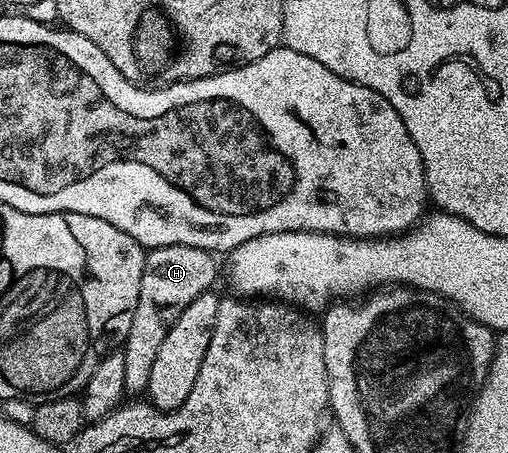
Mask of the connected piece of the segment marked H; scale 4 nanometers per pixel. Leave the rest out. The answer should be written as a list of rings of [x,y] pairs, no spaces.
[[[160,246],[147,251],[144,262],[145,274],[140,278],[140,298],[136,302],[136,314],[132,314],[132,330],[128,330],[126,343],[121,345],[120,351],[124,358],[124,382],[127,393],[141,393],[148,382],[148,374],[152,370],[152,365],[156,362],[156,354],[160,351],[160,346],[167,336],[168,330],[192,302],[192,298],[200,298],[200,294],[211,291],[215,287],[214,279],[220,276],[220,264],[217,264],[215,253],[205,252],[203,248],[196,246]]]

